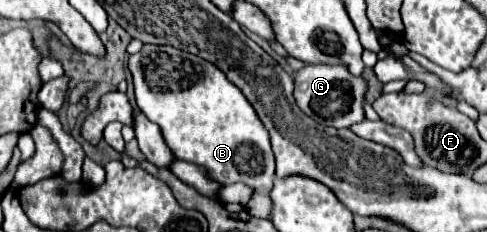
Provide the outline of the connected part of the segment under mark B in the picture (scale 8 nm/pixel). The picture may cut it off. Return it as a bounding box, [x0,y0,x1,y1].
[130,44,274,192]

